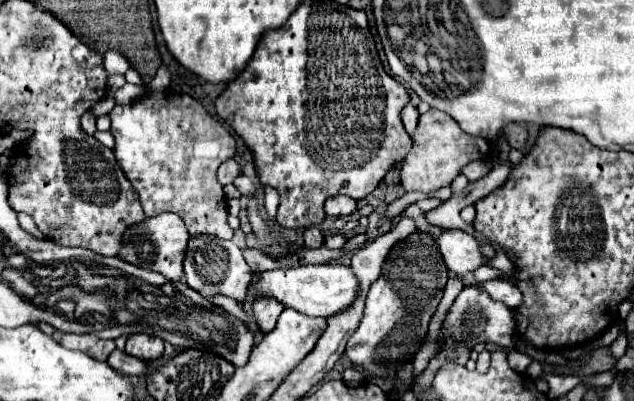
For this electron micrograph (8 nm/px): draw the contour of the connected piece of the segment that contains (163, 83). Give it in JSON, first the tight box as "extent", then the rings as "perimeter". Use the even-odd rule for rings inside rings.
{"extent":[148,64,170,90],"perimeter":[[[162,64],[158,68],[158,74],[154,76],[154,80],[148,84],[150,90],[168,90],[170,88],[170,70]]]}

